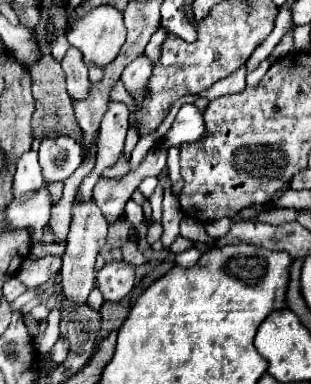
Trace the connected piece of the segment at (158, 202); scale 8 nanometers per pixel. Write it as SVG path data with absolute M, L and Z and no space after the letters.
M158 184L158 188L154 190L154 194L150 196L150 206L152 206L152 216L150 216L150 222L160 222L162 218L162 186Z

